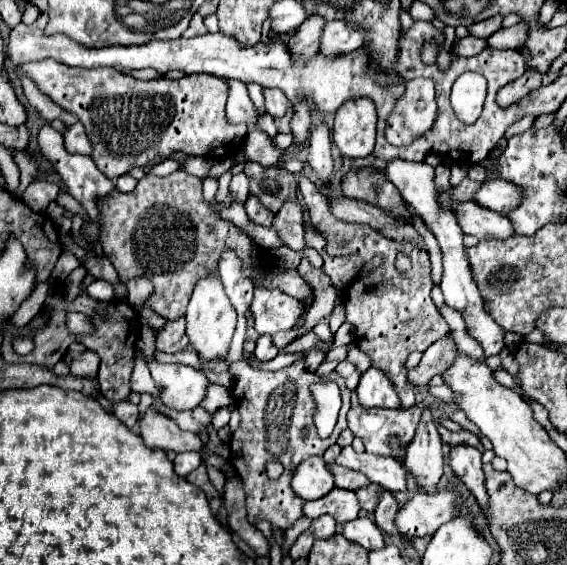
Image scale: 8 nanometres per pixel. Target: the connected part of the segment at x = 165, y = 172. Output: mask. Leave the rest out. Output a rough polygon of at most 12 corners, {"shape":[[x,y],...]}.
{"shape":[[165,160],[153,166],[149,174],[155,176],[169,176],[173,174],[179,164],[175,160]]}

